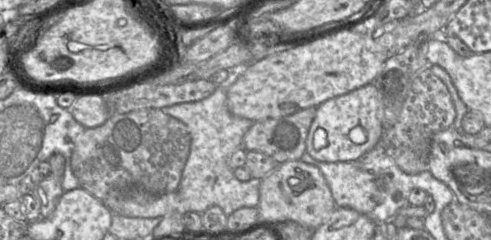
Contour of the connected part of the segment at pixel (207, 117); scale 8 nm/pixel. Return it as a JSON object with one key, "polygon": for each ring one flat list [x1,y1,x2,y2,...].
{"polygon":[[217,87,209,97,180,103,162,111,183,122,191,135,190,154,177,189,177,212,202,214,211,206,220,207,226,216,243,207,258,207,262,179,240,181,229,167,229,158,242,147,243,138,253,121,232,114,227,106,227,88]]}

